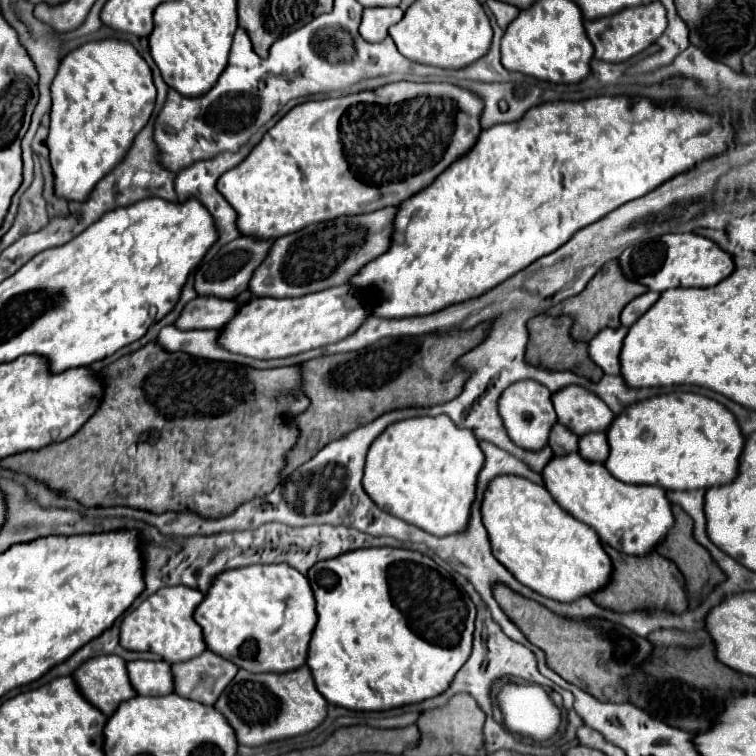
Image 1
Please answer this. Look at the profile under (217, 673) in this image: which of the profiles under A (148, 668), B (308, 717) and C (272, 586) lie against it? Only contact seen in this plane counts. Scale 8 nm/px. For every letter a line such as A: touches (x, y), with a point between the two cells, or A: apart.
A: touches (173, 677)
B: touches (226, 687)
C: touches (223, 657)

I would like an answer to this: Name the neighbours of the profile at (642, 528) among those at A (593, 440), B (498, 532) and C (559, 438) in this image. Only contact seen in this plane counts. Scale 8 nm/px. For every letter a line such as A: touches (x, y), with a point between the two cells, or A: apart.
A: touches (589, 460)
B: touches (572, 514)
C: touches (566, 453)

